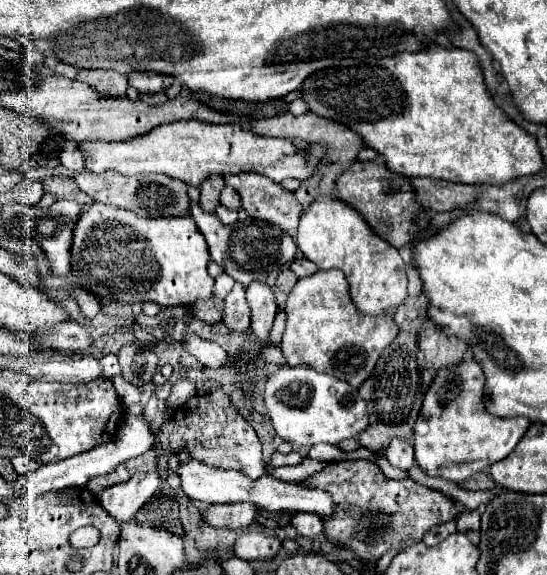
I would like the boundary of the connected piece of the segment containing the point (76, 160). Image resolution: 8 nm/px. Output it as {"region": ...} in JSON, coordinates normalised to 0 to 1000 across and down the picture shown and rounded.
{"region":[[[122,247],[119,261],[112,264],[112,285],[122,292],[122,296],[133,296],[133,299],[152,299],[155,296],[155,282],[152,282],[152,264],[144,257],[141,247]]]}

